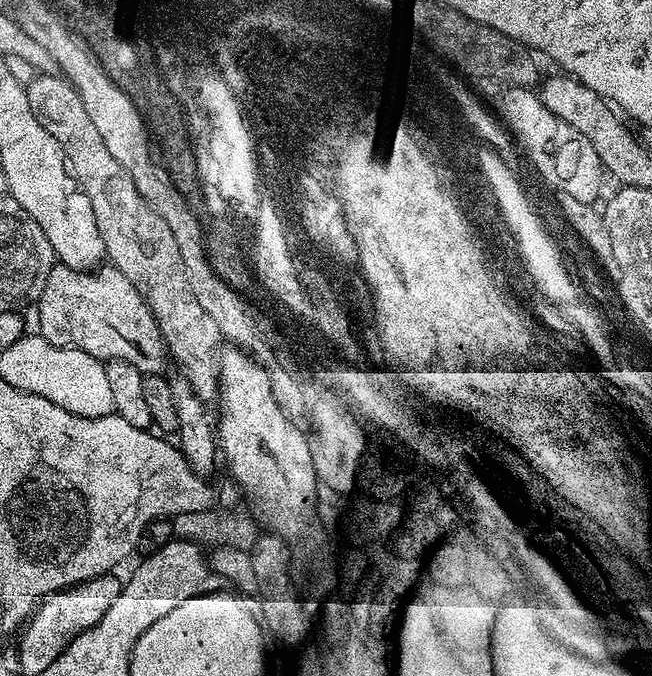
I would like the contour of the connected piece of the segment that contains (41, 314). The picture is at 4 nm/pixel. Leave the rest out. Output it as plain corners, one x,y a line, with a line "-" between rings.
59,262
53,263
46,278
46,286
42,286
40,291
38,303
40,305
36,308
36,316
40,319
39,335
54,346
77,348
101,362
125,360
145,374
161,371
164,358
166,360
166,345
160,327
152,317
152,311
142,294
138,294
138,290
132,285
130,278
122,274
122,270
111,266
97,266
89,271
80,271

